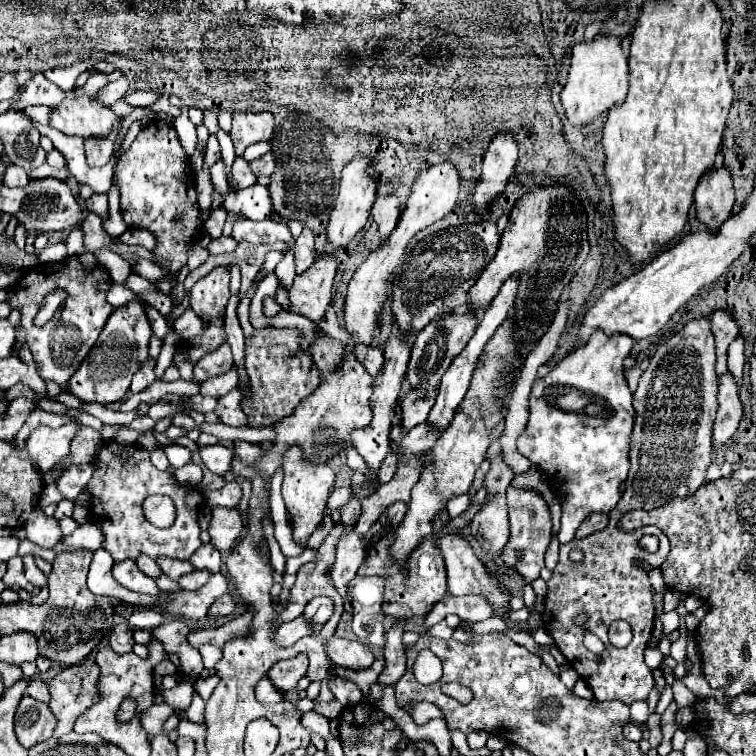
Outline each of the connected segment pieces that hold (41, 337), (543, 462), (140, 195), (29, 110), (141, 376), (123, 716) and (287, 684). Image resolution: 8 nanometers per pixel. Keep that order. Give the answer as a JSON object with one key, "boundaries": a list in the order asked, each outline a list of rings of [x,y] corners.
{"boundaries":[[[[81,254],[81,256],[69,256],[61,262],[53,264],[39,264],[37,268],[31,268],[23,274],[23,278],[9,288],[7,292],[7,304],[21,312],[21,322],[31,322],[33,316],[39,312],[41,300],[55,288],[67,290],[67,300],[61,310],[61,324],[65,326],[61,332],[45,332],[43,328],[37,328],[33,322],[25,324],[25,342],[29,344],[33,358],[37,362],[37,372],[45,380],[57,382],[61,388],[65,388],[67,380],[75,374],[91,346],[97,342],[109,314],[113,312],[113,306],[105,300],[113,280],[109,276],[109,270],[93,256],[93,254]]],[[[595,332],[587,346],[575,350],[563,358],[545,378],[533,382],[529,394],[529,420],[527,428],[517,438],[517,448],[523,456],[535,462],[549,480],[555,480],[555,490],[561,496],[561,530],[559,542],[567,544],[575,538],[579,524],[593,512],[609,514],[621,498],[621,484],[627,480],[629,472],[629,442],[635,422],[633,396],[623,376],[623,360],[633,348],[633,338],[625,334],[605,336]]],[[[153,120],[149,126],[143,126],[127,152],[121,154],[113,180],[121,194],[123,220],[129,226],[153,232],[157,238],[155,262],[179,272],[187,262],[195,234],[199,236],[201,232],[201,218],[189,156],[177,140],[175,126],[165,120]]],[[[45,105],[28,106],[23,110],[31,119],[44,125],[49,124],[51,108]]],[[[147,358],[147,360],[143,362],[143,366],[139,368],[139,372],[133,376],[133,382],[131,382],[131,390],[133,390],[133,392],[145,390],[145,388],[149,388],[149,386],[157,380],[153,368],[155,368],[155,360],[153,360],[153,358]]],[[[125,700],[123,706],[121,706],[119,712],[117,712],[117,718],[119,718],[121,722],[129,722],[133,716],[135,716],[135,702],[133,702],[133,700]]],[[[301,654],[293,660],[281,660],[271,666],[267,672],[267,678],[273,682],[275,690],[281,694],[287,694],[297,686],[297,682],[305,676],[307,672],[307,656]]]]}

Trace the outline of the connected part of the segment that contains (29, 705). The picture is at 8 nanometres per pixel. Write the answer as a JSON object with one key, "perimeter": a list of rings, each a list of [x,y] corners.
{"perimeter":[[[23,696],[17,712],[15,712],[15,734],[21,746],[31,748],[39,742],[51,738],[57,726],[57,718],[51,714],[49,706],[33,700],[31,696]]]}

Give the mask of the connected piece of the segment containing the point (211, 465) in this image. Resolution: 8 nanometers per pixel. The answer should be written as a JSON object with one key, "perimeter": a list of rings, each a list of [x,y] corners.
{"perimeter":[[[221,444],[203,446],[199,450],[199,454],[201,454],[201,460],[203,460],[203,466],[207,466],[217,476],[225,474],[231,468],[231,450],[221,446]]]}

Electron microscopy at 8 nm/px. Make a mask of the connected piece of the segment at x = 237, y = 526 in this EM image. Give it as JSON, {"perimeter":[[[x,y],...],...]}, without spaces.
{"perimeter":[[[213,508],[209,524],[211,544],[219,552],[229,552],[243,532],[243,516],[235,508]]]}

